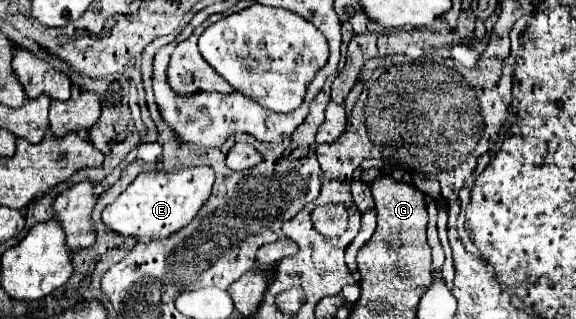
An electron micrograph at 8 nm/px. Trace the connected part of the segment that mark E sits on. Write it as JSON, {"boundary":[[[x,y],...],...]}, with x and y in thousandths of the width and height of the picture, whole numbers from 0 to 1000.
{"boundary":[[[318,524],[307,536],[255,536],[179,655],[179,699],[203,730],[231,737],[241,755],[283,749],[321,712],[363,624],[373,542],[366,524]]]}

